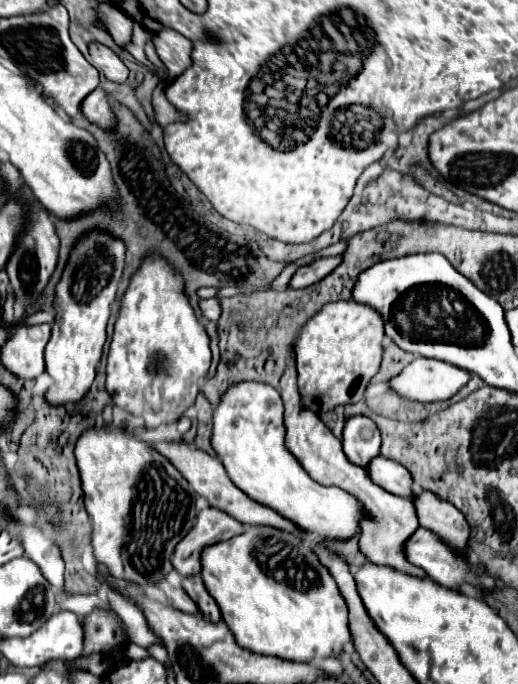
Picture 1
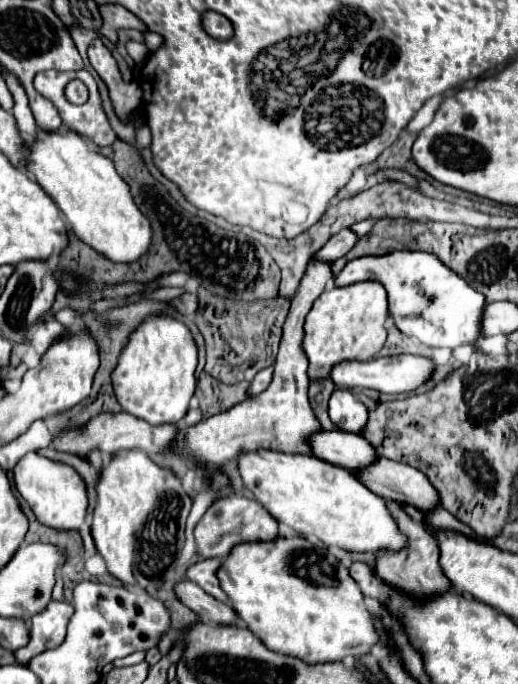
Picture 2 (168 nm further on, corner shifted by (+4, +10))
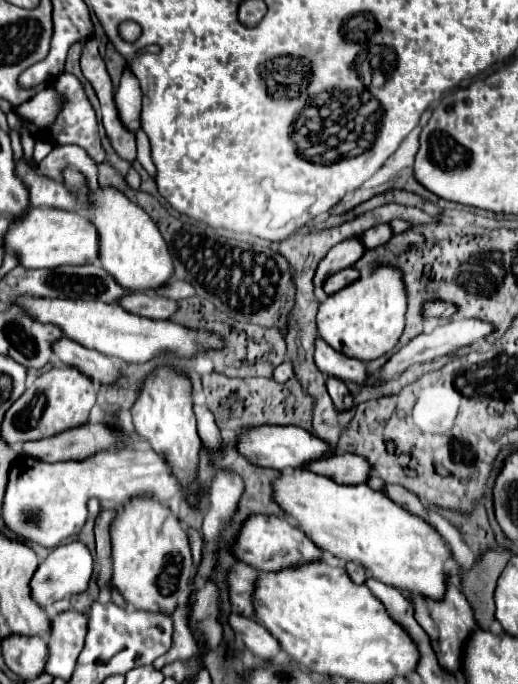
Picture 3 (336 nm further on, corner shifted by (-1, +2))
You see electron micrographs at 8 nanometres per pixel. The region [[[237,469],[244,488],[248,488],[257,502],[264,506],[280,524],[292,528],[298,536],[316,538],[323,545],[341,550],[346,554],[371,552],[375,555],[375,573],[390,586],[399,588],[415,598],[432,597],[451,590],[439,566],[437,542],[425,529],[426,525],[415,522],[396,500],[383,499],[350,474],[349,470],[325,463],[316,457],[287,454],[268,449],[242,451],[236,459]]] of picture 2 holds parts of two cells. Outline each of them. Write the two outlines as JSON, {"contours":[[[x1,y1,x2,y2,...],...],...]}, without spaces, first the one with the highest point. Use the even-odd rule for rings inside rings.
{"contours":[[[268,449,242,451,236,459,237,469,244,488,248,488,257,502,264,506,280,524,292,528,298,536,316,538,323,545,341,550,346,554,371,552,374,555,384,548,401,549,405,536,399,532,389,514,385,499,377,496,349,470,325,463,316,457,287,454]],[[385,499,388,512,392,515,397,529,405,536,405,545,401,549,380,550,375,555,375,573,390,586,399,588,415,598,432,597,451,590,450,582,445,578,439,566,439,550,437,542,425,529,426,525,415,522,396,500]]]}

